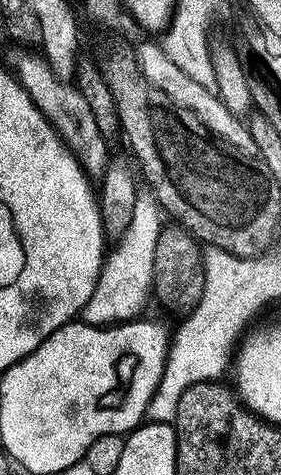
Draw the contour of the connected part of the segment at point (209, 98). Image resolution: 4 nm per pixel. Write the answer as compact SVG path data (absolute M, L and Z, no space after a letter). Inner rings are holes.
M156 40L143 42L138 49L135 49L135 56L146 80L150 81L159 91L163 91L163 95L167 95L171 103L175 103L186 113L191 113L200 119L214 138L220 139L230 150L236 151L246 159L258 156L255 139L251 139L248 124L242 118L231 115L231 111L221 102L220 97L209 85L195 83L195 79L191 79L187 71L182 71L175 63L171 63L171 59L167 59L164 49Z

